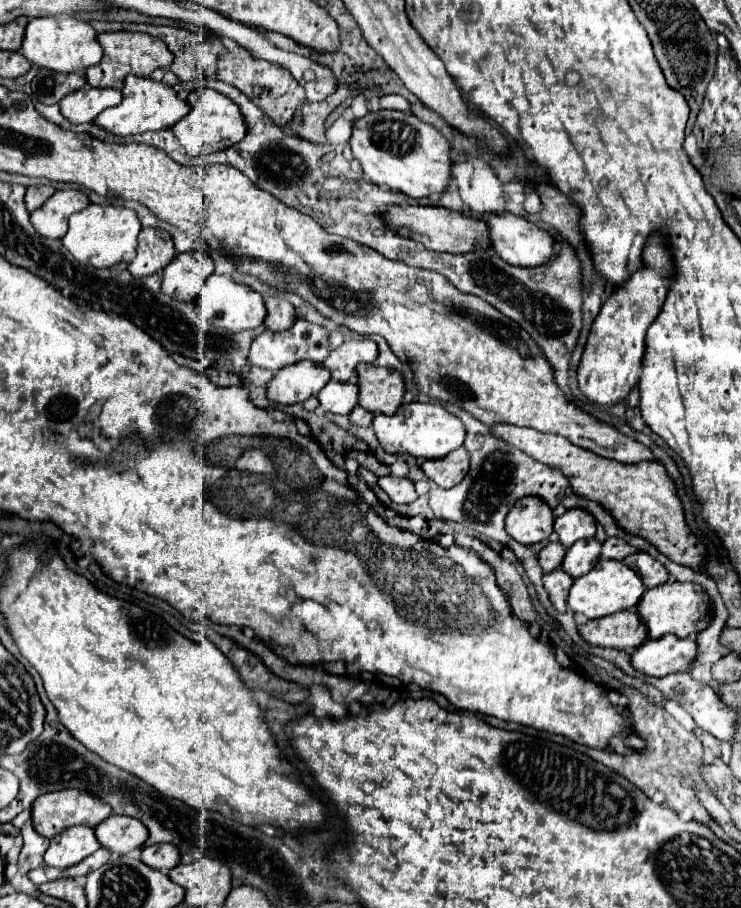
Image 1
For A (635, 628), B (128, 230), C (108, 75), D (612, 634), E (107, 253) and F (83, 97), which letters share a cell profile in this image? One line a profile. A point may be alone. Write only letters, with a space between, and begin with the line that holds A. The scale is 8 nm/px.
A D
B E
C
F

